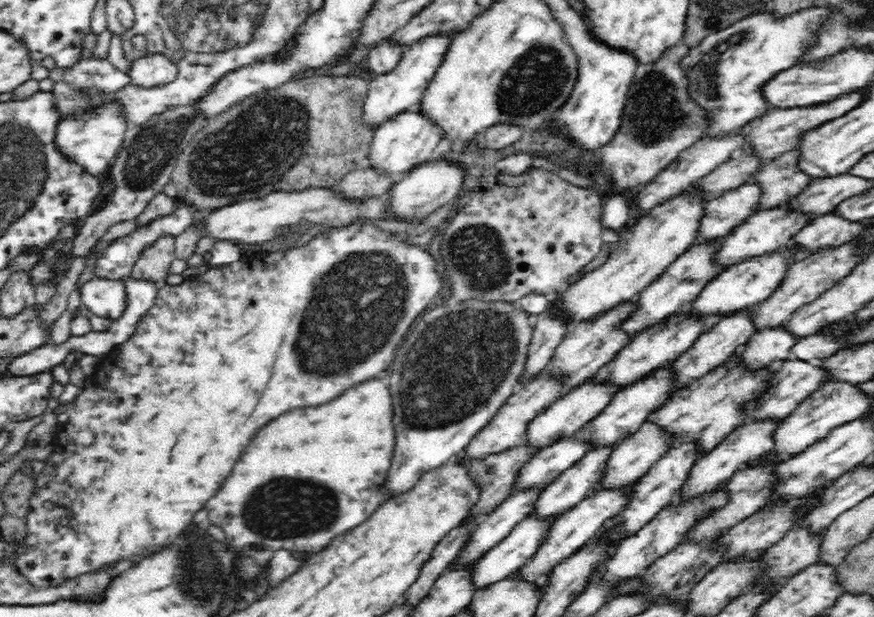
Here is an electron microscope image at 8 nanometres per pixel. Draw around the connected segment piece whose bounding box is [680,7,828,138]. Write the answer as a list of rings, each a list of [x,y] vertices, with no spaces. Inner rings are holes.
[[[812,7],[804,9],[785,18],[776,19],[770,14],[746,16],[723,29],[717,29],[703,36],[695,45],[687,47],[684,56],[680,58],[681,68],[688,79],[688,98],[701,109],[705,117],[704,138],[726,136],[736,132],[748,120],[760,116],[768,104],[763,100],[760,86],[765,80],[777,72],[786,70],[797,64],[797,57],[804,52],[804,48],[812,44],[813,32],[819,28],[820,20],[828,16],[827,8]]]

